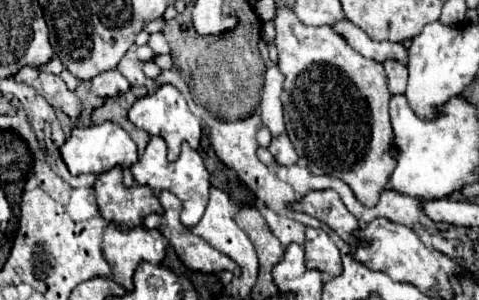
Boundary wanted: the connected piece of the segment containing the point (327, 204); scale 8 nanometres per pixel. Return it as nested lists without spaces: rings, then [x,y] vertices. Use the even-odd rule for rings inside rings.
[[[333,189],[311,191],[311,193],[307,193],[301,201],[297,201],[297,203],[293,205],[293,209],[317,217],[319,221],[327,223],[333,231],[337,231],[337,235],[339,235],[345,243],[357,245],[357,239],[355,239],[353,231],[359,229],[359,221],[355,219],[353,213],[347,211],[347,207],[345,207],[343,201],[339,199],[337,191],[333,191]]]

